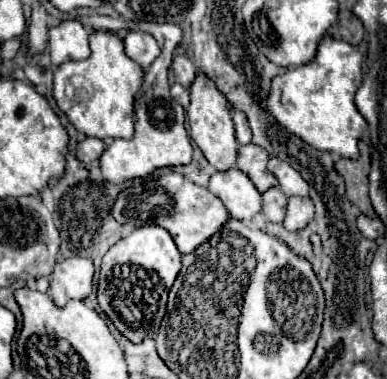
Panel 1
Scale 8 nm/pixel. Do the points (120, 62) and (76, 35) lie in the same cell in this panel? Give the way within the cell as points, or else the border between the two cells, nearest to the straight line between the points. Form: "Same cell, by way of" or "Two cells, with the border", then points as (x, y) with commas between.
Two cells, with the border (55, 68), (59, 67), (61, 64), (63, 64), (63, 62), (68, 62), (69, 60), (86, 60), (91, 55), (91, 49), (89, 46), (90, 32)

